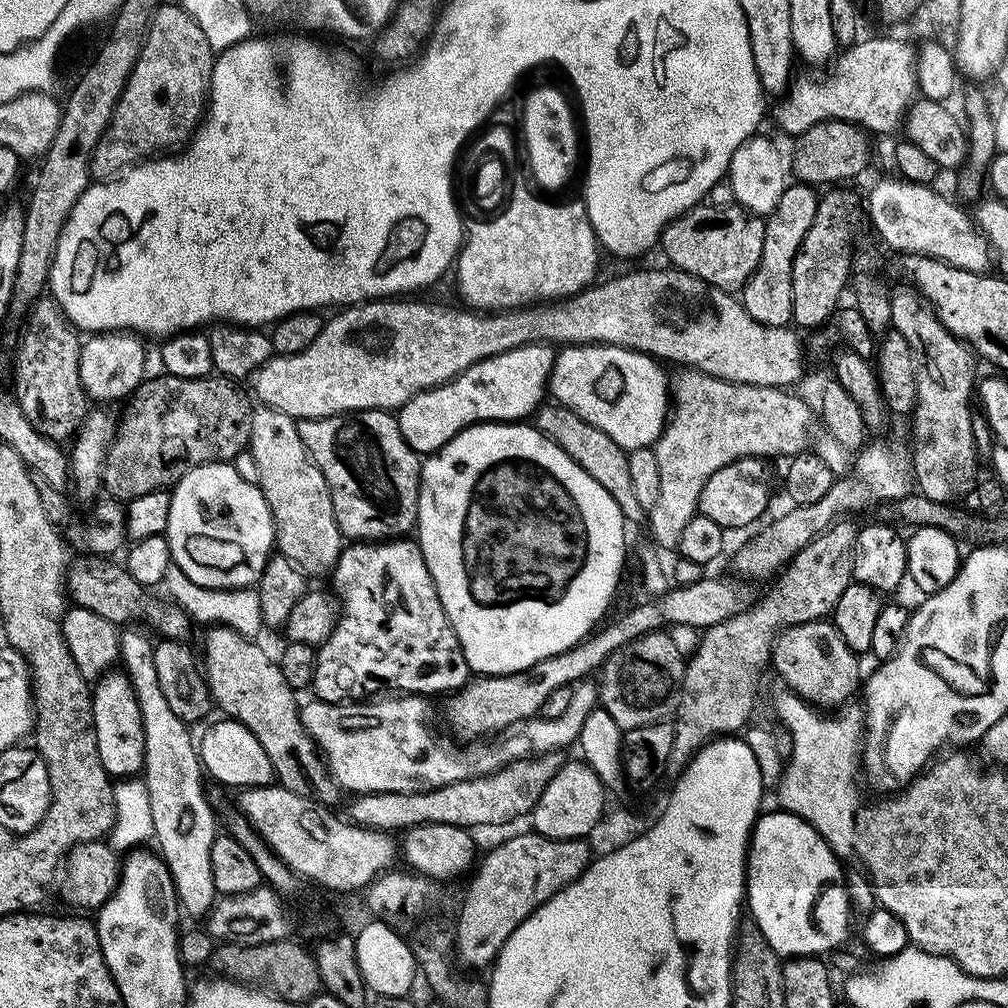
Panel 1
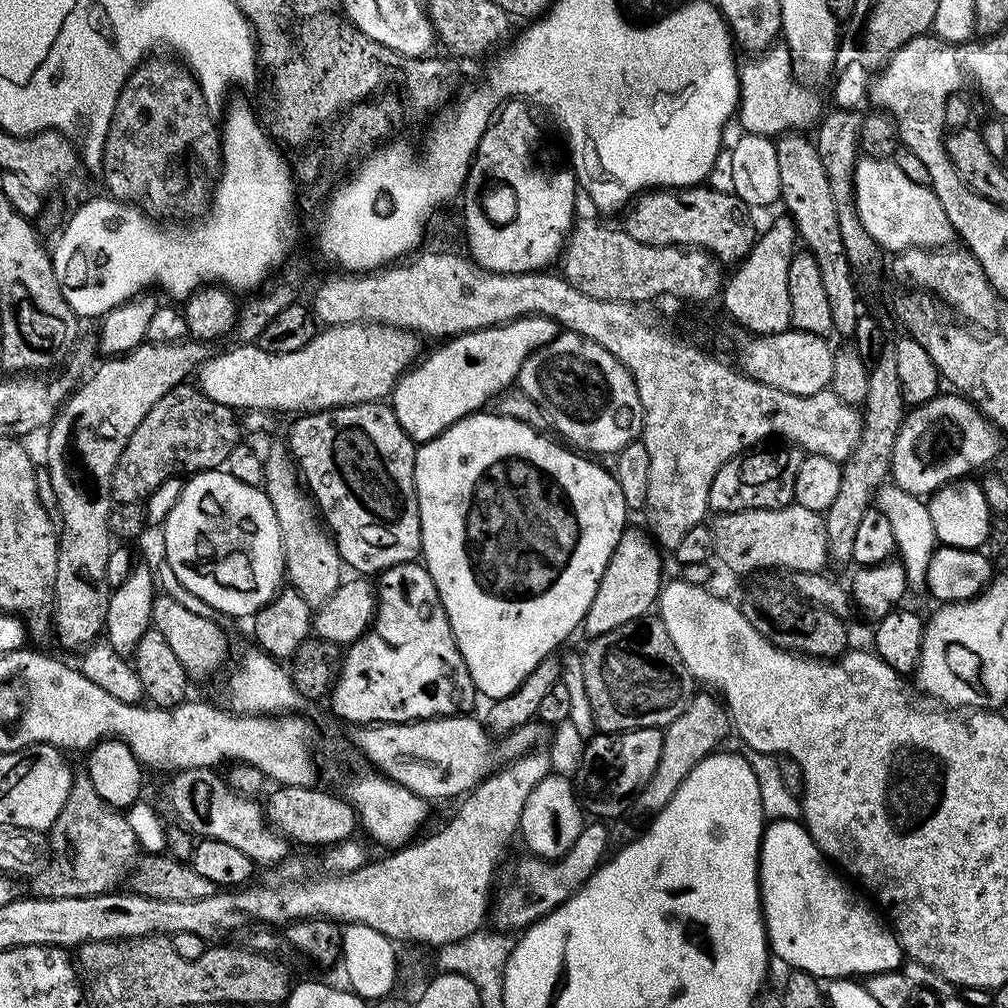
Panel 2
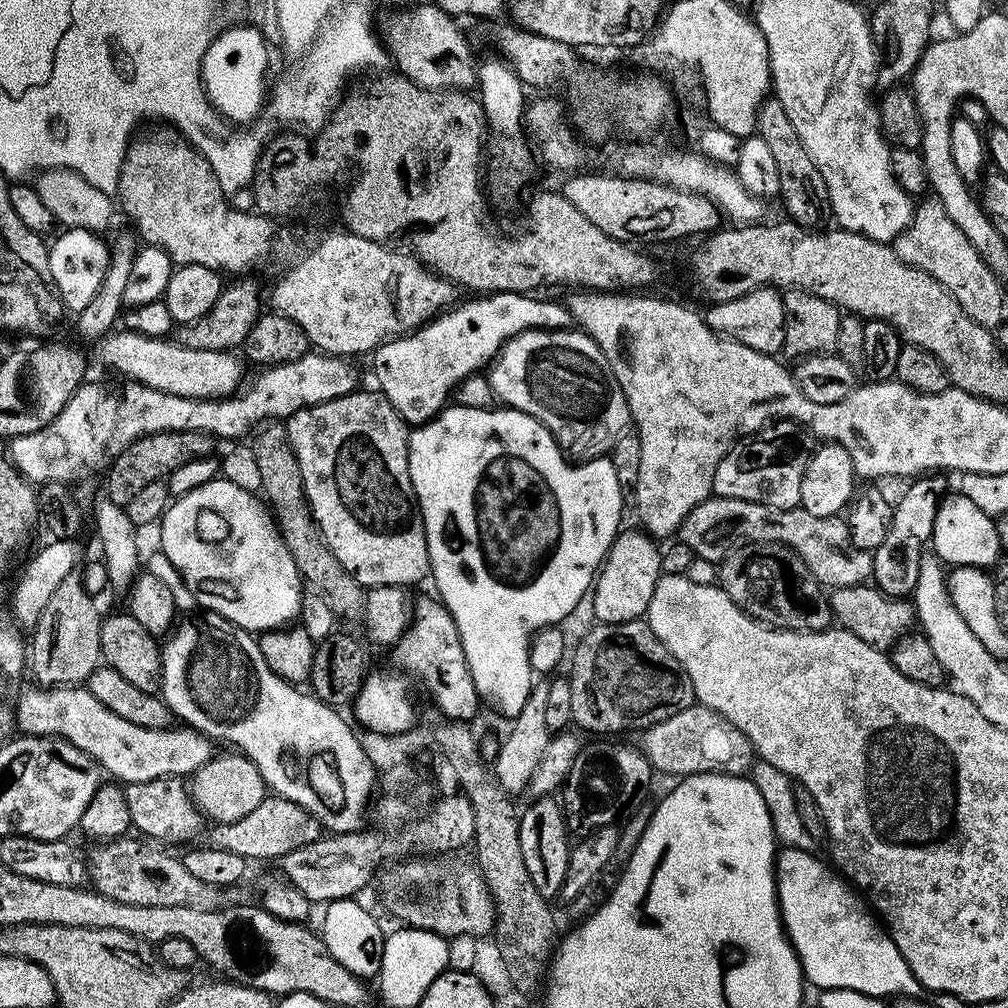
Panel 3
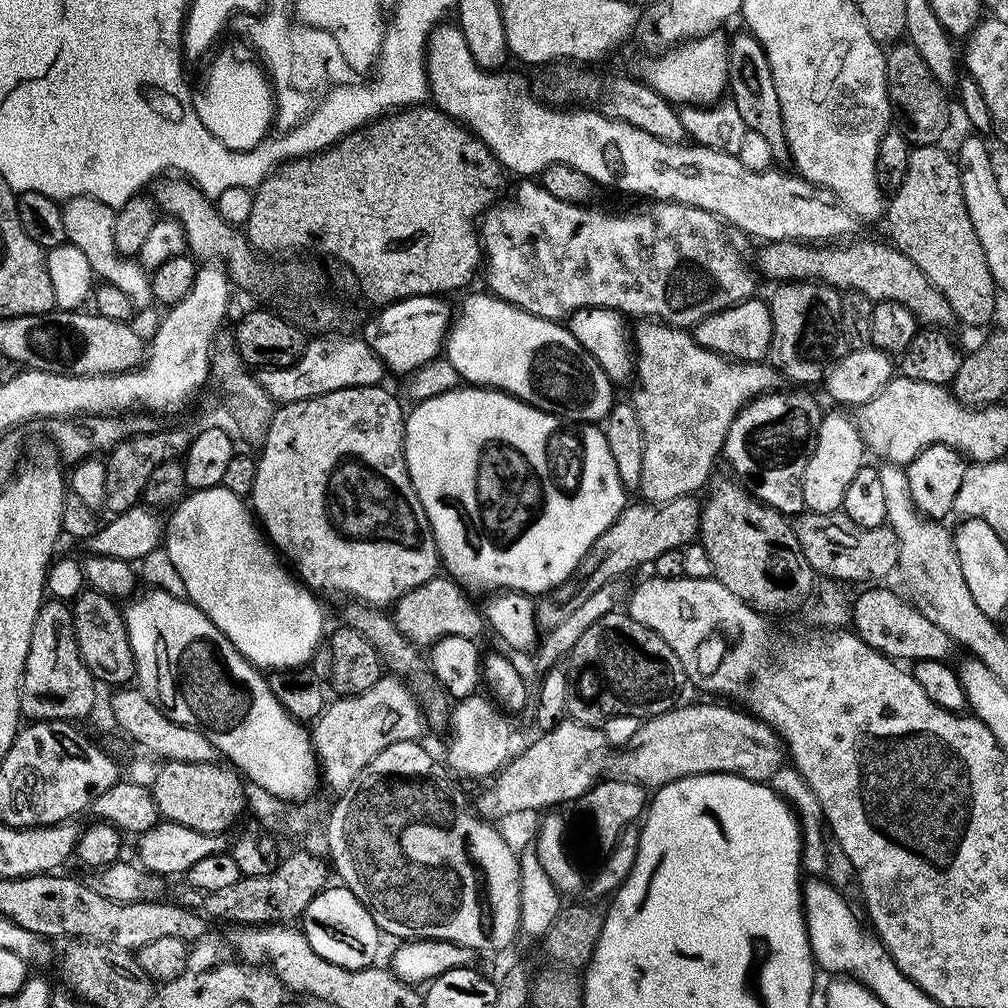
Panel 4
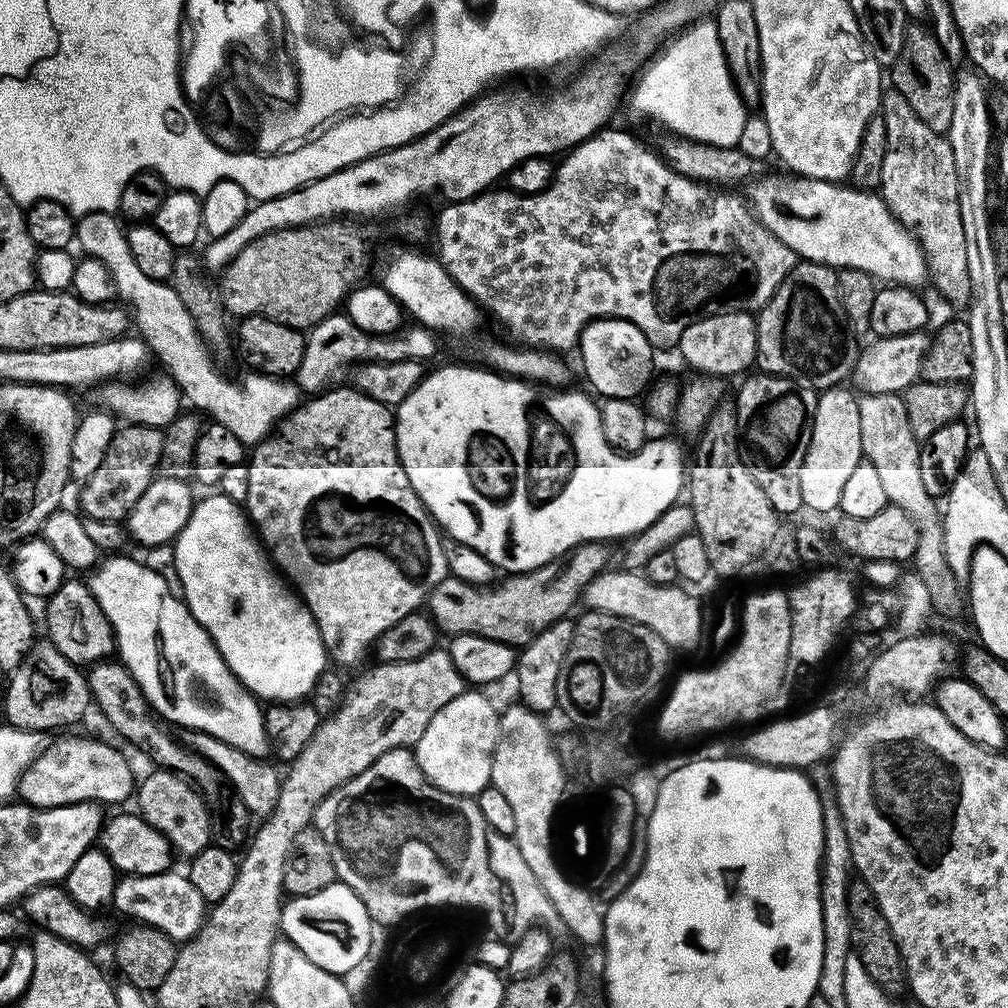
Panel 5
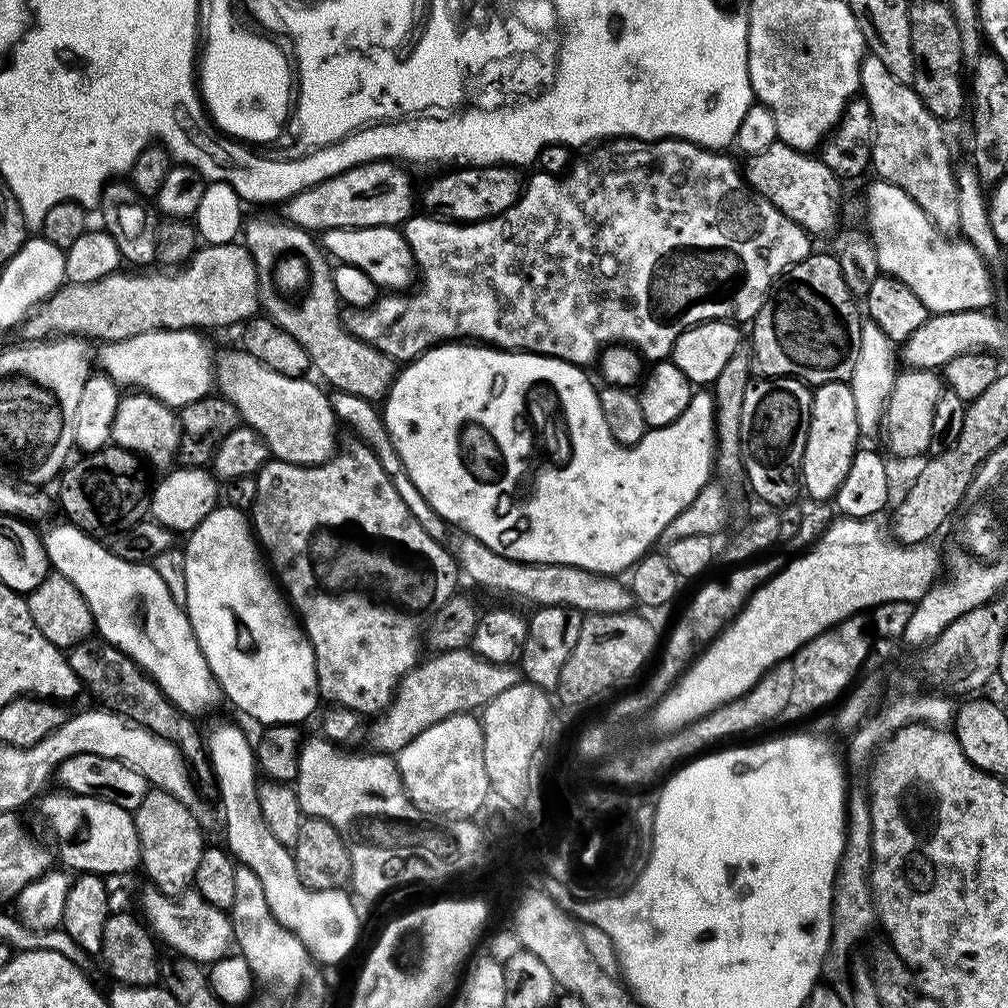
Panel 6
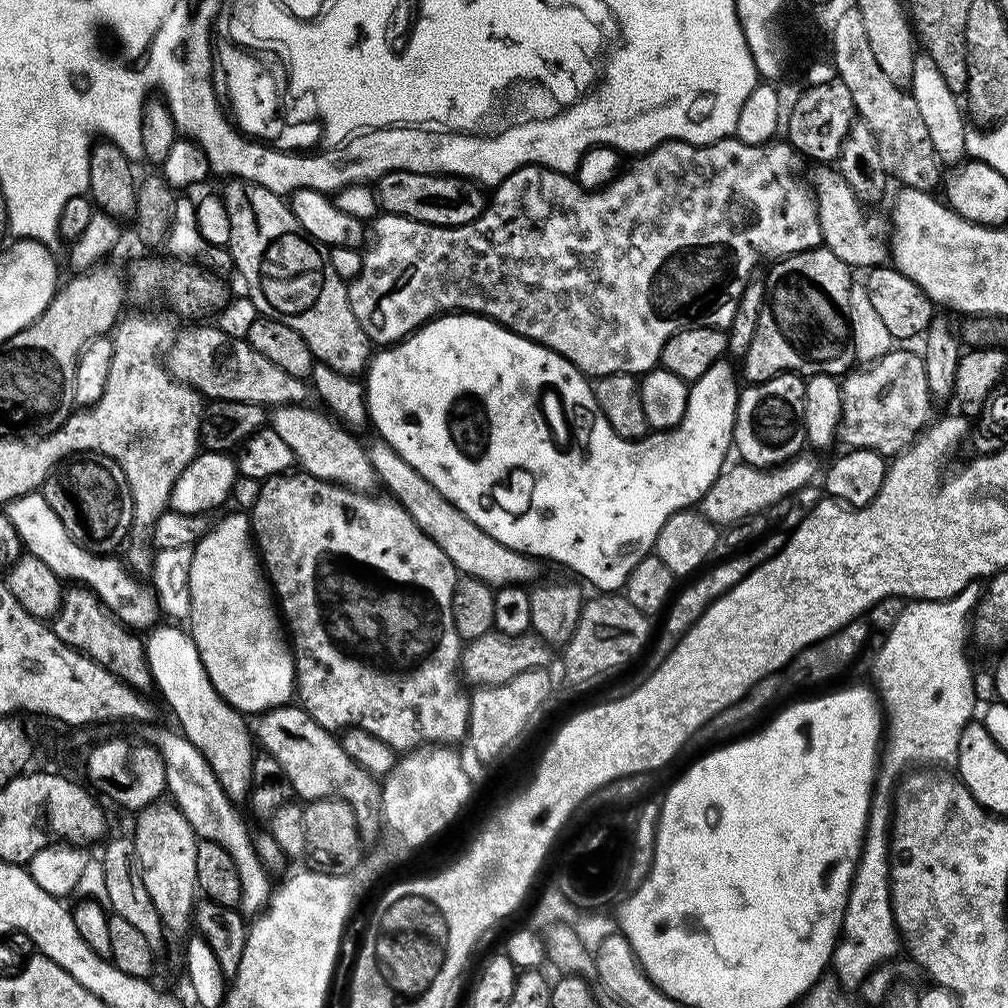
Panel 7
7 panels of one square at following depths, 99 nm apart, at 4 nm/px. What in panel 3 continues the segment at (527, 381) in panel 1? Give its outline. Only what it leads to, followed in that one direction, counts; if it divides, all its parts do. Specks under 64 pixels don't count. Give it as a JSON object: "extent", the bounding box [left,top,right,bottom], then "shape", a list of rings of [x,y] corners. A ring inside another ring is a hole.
{"extent":[370,292,574,426],"shape":[[[523,292],[480,294],[472,298],[476,300],[468,300],[464,305],[461,303],[459,306],[449,307],[427,324],[420,325],[414,332],[385,340],[370,356],[372,368],[376,371],[376,380],[380,383],[379,391],[409,425],[419,426],[425,424],[427,420],[432,420],[439,412],[444,411],[456,385],[464,381],[467,376],[477,375],[485,365],[495,360],[507,340],[513,340],[518,334],[528,332],[531,328],[568,330],[573,327],[574,321],[567,306],[563,303],[555,304],[552,300],[539,300],[536,296],[539,295]]]}

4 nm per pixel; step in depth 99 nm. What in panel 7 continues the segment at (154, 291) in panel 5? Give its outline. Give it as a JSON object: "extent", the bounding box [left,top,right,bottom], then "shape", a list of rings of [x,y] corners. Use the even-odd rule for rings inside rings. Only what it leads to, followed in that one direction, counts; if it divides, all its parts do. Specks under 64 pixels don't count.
{"extent":[270,405,377,493],"shape":[[[284,405],[271,415],[270,426],[275,430],[286,446],[290,446],[293,459],[303,467],[307,475],[317,480],[327,480],[339,484],[354,492],[371,493],[377,487],[376,472],[367,457],[365,445],[352,436],[347,429],[337,426],[325,416],[305,405]]]}

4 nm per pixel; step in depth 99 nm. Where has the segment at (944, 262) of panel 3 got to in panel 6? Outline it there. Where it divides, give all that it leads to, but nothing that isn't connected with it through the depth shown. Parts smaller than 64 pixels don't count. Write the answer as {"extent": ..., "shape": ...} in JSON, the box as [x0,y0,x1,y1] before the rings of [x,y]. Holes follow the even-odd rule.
{"extent":[859,55,960,234],"shape":[[[865,55],[863,62],[860,64],[860,90],[859,95],[868,103],[868,109],[872,115],[872,162],[871,167],[876,168],[875,175],[879,179],[890,182],[894,186],[898,186],[902,190],[906,190],[906,194],[910,194],[910,198],[914,198],[914,202],[918,202],[918,206],[924,208],[924,212],[934,222],[934,226],[945,234],[952,234],[960,227],[960,219],[958,218],[958,186],[956,185],[957,169],[952,168],[952,152],[948,149],[948,140],[944,137],[945,125],[936,119],[935,114],[924,105],[922,98],[916,92],[912,84],[903,84],[898,82],[898,78],[894,78],[894,74],[890,74],[890,70],[886,70],[886,65],[881,62],[877,56]]]}

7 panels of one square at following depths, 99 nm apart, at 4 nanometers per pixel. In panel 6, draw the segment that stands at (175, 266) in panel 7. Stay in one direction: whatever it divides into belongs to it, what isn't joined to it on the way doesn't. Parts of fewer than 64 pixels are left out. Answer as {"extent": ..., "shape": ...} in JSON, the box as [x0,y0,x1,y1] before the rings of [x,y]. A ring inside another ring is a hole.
{"extent":[18,242,261,342],"shape":[[[233,242],[224,245],[214,245],[205,243],[203,246],[197,247],[196,253],[191,260],[187,261],[183,266],[177,267],[175,270],[160,270],[164,272],[148,272],[152,270],[132,270],[128,273],[127,270],[121,270],[110,274],[106,278],[98,278],[98,282],[86,282],[85,284],[70,284],[65,283],[52,296],[48,296],[45,300],[37,304],[35,308],[29,311],[24,323],[19,325],[18,332],[21,332],[25,341],[31,342],[34,340],[51,340],[62,336],[78,336],[87,338],[89,341],[107,342],[116,341],[126,338],[132,338],[136,334],[142,334],[146,331],[154,331],[156,329],[177,329],[189,328],[197,330],[207,330],[206,328],[219,328],[225,330],[230,327],[232,323],[244,324],[253,319],[261,311],[260,295],[258,294],[258,278],[256,277],[256,267],[252,261],[252,256],[248,253],[247,248],[243,243]]]}

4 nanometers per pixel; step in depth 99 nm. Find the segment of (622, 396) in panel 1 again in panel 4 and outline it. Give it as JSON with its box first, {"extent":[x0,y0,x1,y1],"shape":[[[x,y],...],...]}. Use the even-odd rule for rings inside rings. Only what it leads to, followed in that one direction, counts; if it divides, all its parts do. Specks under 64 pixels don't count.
{"extent":[443,291,614,426],"shape":[[[487,291],[471,292],[461,302],[460,312],[458,308],[455,313],[443,346],[446,359],[452,363],[454,370],[458,370],[461,381],[517,396],[522,402],[573,425],[596,426],[606,419],[614,403],[612,379],[606,374],[604,367],[584,349],[571,328],[555,320],[538,318],[526,310],[499,300]]]}

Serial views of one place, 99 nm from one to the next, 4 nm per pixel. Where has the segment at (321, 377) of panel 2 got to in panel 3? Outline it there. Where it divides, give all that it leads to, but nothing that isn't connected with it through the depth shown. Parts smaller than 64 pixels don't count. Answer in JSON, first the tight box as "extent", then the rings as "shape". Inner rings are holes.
{"extent":[99,330,244,399],"shape":[[[116,330],[99,341],[100,356],[129,381],[144,384],[168,396],[190,396],[194,399],[230,397],[237,391],[244,368],[231,351],[192,350],[176,344],[172,338],[143,336],[137,332]]]}

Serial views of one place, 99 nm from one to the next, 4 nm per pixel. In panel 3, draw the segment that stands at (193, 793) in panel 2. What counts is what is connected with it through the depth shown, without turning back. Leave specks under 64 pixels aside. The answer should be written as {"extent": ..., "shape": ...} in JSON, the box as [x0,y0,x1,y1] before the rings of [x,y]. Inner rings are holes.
{"extent":[124,776,206,844],"shape":[[[163,776],[150,782],[138,782],[124,788],[124,801],[130,810],[132,828],[152,842],[174,844],[178,840],[192,840],[205,827],[206,820],[192,799],[185,781]]]}

